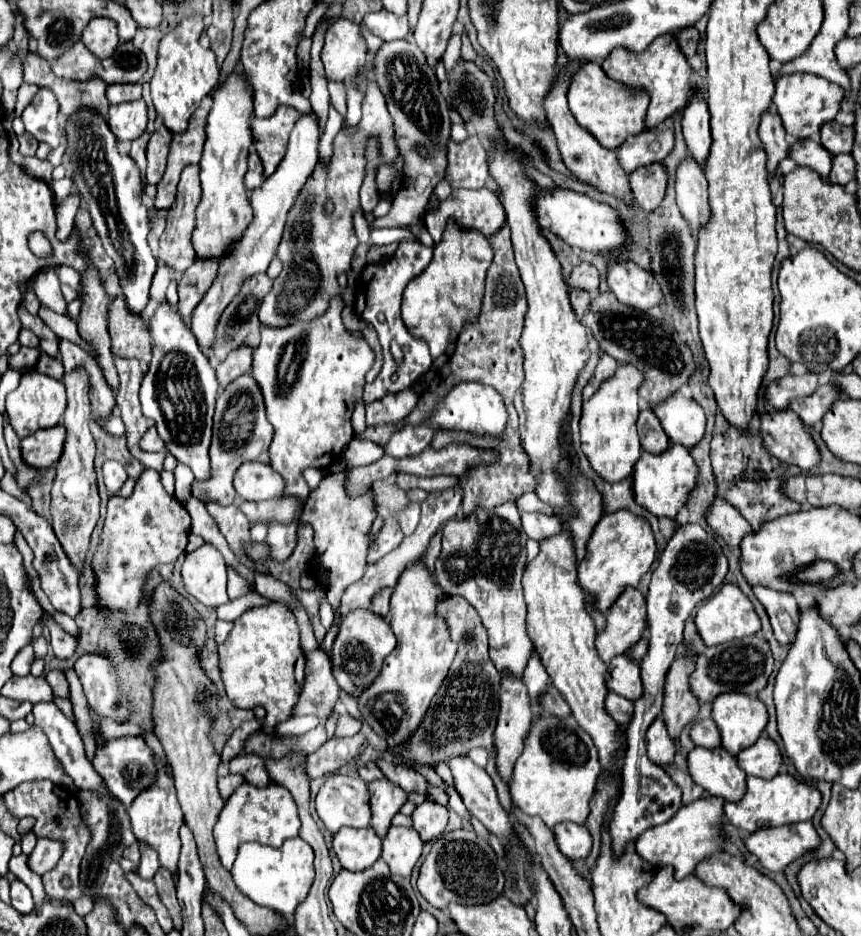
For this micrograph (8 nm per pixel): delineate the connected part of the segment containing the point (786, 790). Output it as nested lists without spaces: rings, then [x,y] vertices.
[[[779,773],[769,781],[759,777],[747,777],[747,791],[743,799],[737,803],[725,803],[723,815],[731,825],[741,829],[745,835],[751,835],[753,831],[763,827],[809,821],[819,809],[819,805],[821,805],[821,793],[813,785],[797,781],[789,773]]]

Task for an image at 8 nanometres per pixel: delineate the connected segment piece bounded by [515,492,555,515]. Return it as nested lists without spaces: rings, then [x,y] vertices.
[[[529,492],[521,495],[515,505],[521,509],[521,511],[537,511],[537,513],[545,513],[545,515],[555,515],[555,511],[547,505],[547,503],[539,503],[537,495],[534,492]]]

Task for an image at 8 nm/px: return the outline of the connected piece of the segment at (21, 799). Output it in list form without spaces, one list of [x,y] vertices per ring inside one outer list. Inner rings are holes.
[[[31,781],[31,783],[21,783],[19,787],[15,787],[15,791],[9,791],[7,795],[3,795],[3,801],[5,801],[7,811],[13,817],[17,817],[17,819],[33,817],[35,819],[33,833],[37,835],[37,839],[47,837],[47,839],[55,839],[55,841],[61,841],[63,843],[63,855],[61,855],[59,863],[51,871],[47,871],[43,875],[43,885],[45,885],[47,897],[49,899],[67,901],[67,903],[73,903],[75,899],[81,899],[83,897],[83,891],[79,887],[79,865],[81,865],[81,859],[85,855],[85,847],[87,847],[89,839],[91,839],[91,833],[89,833],[87,825],[81,819],[77,797],[71,791],[61,789],[61,787],[55,787],[49,781]],[[65,873],[73,881],[73,887],[71,889],[65,889],[61,885],[61,877]]]

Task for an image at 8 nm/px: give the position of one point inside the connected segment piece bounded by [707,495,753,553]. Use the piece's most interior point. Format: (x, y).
(724, 519)

